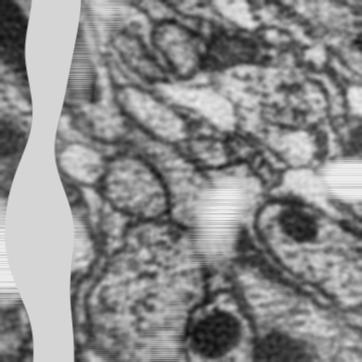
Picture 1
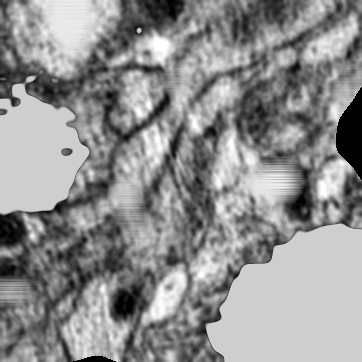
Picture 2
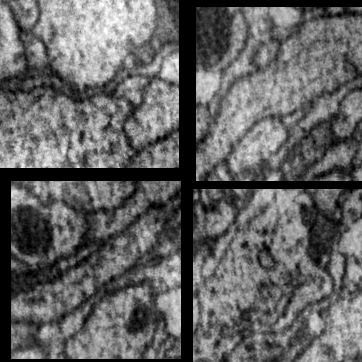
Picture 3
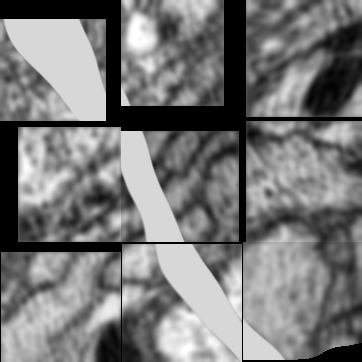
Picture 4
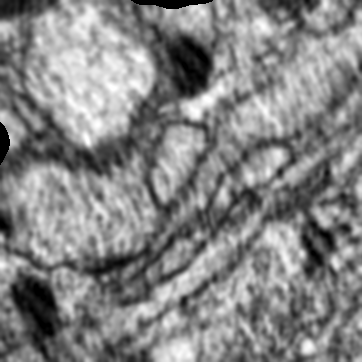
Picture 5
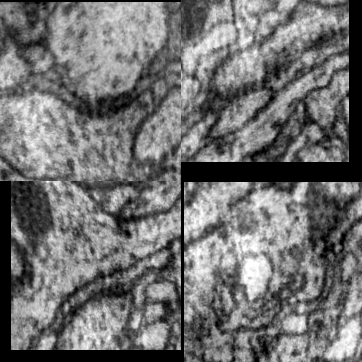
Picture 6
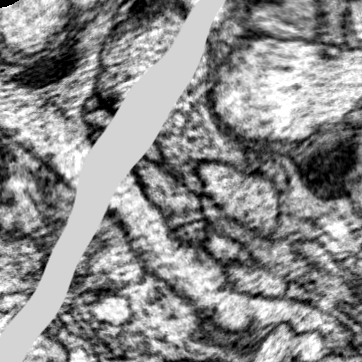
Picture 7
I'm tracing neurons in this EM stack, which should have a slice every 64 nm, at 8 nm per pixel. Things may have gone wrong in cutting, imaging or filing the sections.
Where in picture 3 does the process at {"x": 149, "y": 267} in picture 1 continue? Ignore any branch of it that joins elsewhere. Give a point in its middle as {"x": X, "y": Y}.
{"x": 77, "y": 149}

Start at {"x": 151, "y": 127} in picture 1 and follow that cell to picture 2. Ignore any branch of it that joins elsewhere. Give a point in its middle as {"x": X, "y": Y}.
{"x": 220, "y": 95}

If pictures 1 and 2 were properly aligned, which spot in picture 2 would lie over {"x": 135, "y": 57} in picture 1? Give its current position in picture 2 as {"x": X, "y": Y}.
{"x": 261, "y": 94}

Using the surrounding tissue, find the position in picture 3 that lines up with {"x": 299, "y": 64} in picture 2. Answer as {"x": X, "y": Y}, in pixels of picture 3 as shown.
{"x": 336, "y": 114}

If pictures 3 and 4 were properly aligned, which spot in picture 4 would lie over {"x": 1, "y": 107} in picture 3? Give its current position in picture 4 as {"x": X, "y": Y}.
{"x": 360, "y": 198}

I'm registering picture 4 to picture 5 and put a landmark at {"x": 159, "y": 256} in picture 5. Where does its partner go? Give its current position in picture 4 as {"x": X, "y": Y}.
{"x": 193, "y": 156}

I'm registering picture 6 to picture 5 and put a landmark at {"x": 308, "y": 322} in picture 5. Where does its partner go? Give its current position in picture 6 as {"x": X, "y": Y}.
{"x": 295, "y": 298}

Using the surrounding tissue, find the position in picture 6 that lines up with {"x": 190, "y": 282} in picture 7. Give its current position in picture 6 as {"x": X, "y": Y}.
{"x": 234, "y": 191}

